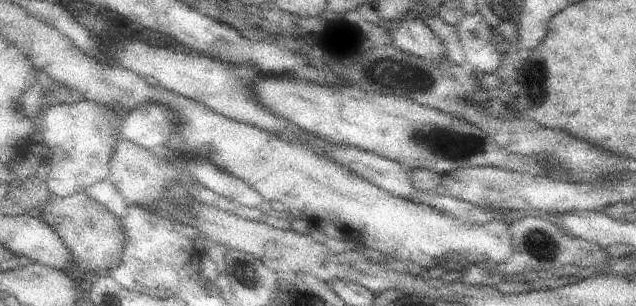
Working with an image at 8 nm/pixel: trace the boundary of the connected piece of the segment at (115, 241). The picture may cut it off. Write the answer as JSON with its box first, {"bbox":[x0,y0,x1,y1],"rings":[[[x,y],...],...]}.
{"bbox":[41,192,127,274],"rings":[[[76,192],[69,196],[51,195],[44,204],[41,218],[66,244],[77,270],[106,274],[110,268],[120,265],[127,240],[125,227],[119,217],[85,192]]]}

